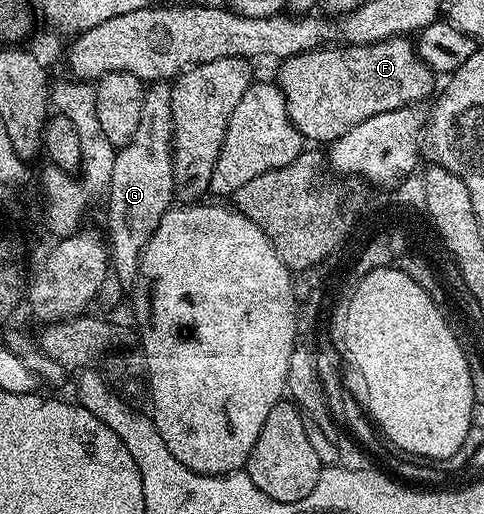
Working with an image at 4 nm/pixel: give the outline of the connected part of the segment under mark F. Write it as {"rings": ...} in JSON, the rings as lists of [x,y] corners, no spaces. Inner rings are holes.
{"rings":[[[409,36],[389,37],[367,45],[343,44],[341,47],[309,49],[306,53],[285,58],[279,65],[282,66],[276,76],[278,90],[284,95],[292,123],[307,142],[335,141],[356,127],[356,123],[364,123],[364,119],[372,119],[372,115],[380,115],[380,111],[396,111],[405,105],[418,105],[430,92],[435,92],[436,74],[419,59],[415,42]]]}

